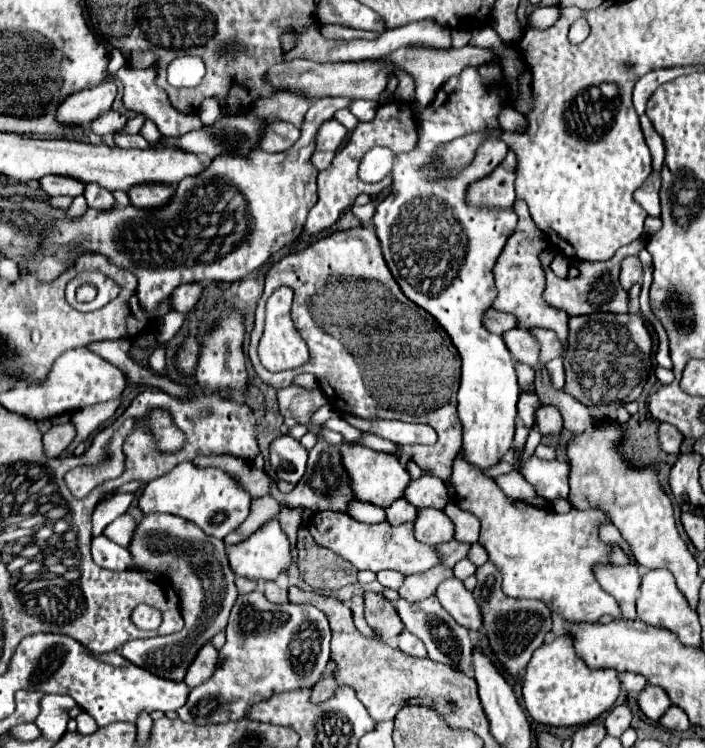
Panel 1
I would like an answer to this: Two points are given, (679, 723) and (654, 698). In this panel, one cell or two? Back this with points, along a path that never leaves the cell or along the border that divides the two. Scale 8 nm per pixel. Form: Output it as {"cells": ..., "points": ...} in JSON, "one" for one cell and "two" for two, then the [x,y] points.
{"cells":"two","points":[[658,721],[664,715],[664,712],[666,712],[666,710],[668,710],[668,708],[670,708],[670,706],[673,705]]}

